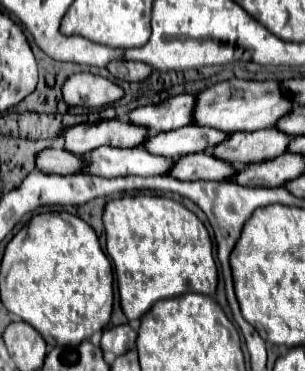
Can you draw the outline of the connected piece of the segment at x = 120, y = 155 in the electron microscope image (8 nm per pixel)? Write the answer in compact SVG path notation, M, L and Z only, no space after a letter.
M101 146L89 152L85 158L93 158L89 174L103 174L105 178L113 176L165 176L173 168L173 160L165 156L149 154L143 146L137 148L109 148Z

